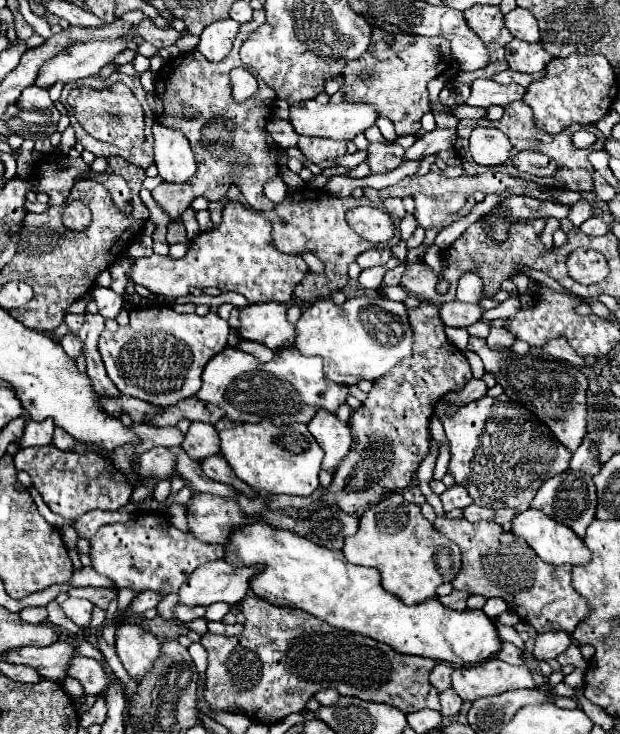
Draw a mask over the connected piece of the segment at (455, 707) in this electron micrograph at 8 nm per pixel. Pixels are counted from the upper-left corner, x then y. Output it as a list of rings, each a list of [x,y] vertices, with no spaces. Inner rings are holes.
[[[445,690],[439,694],[439,700],[441,700],[441,714],[445,718],[451,718],[451,716],[457,716],[457,712],[461,710],[461,698],[457,698],[457,694],[453,694],[453,690]]]

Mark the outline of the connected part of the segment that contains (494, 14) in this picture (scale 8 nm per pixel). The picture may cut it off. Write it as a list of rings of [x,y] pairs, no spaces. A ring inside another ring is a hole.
[[[473,6],[463,12],[467,26],[485,42],[489,48],[489,64],[477,72],[457,72],[457,76],[449,82],[453,88],[465,84],[471,86],[477,78],[493,78],[493,74],[509,68],[505,62],[505,44],[513,40],[509,30],[505,30],[503,14],[497,6]]]

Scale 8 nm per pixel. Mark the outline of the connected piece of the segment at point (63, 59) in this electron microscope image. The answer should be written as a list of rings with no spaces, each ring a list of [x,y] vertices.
[[[135,30],[117,40],[91,40],[73,44],[39,68],[33,86],[51,88],[57,82],[65,84],[79,78],[95,76],[101,66],[115,58],[117,52],[125,50],[125,42],[133,40],[133,36]]]

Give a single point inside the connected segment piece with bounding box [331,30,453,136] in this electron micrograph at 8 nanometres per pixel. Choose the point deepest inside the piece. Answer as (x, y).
(402, 65)

